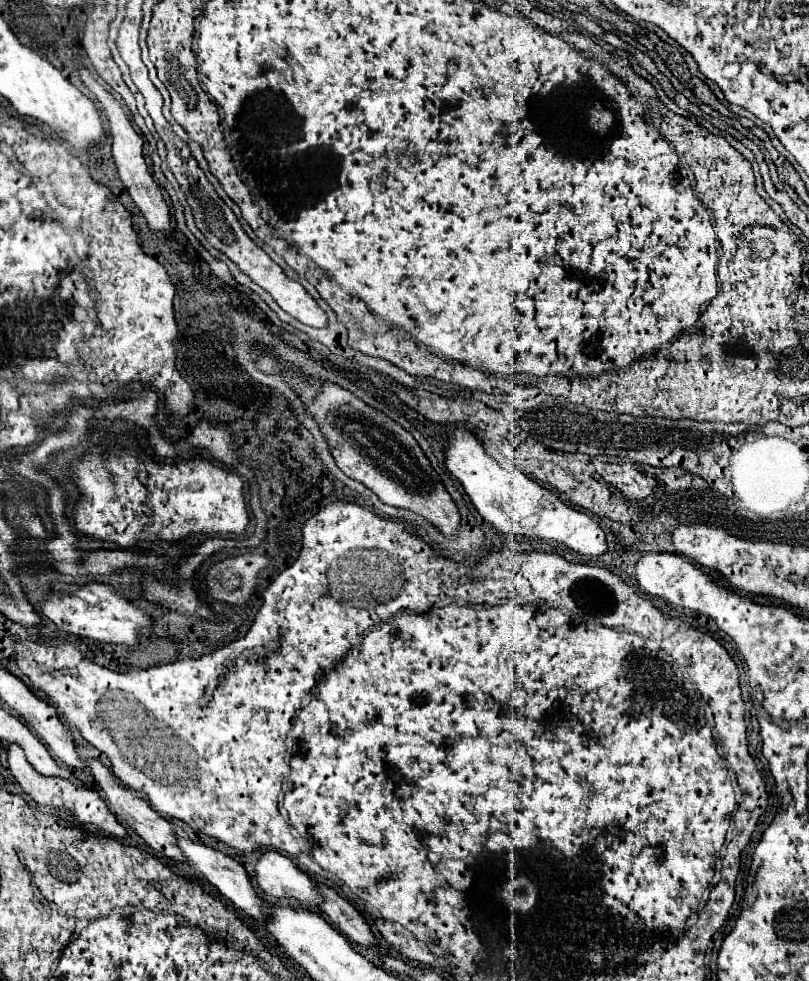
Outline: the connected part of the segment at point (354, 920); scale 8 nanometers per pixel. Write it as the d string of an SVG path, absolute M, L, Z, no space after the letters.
M320 886L324 902L320 906L320 910L326 914L326 918L342 932L346 934L354 944L362 944L366 948L376 946L376 938L368 926L368 922L364 920L364 916L352 906L348 904L342 896L338 896L332 888Z

